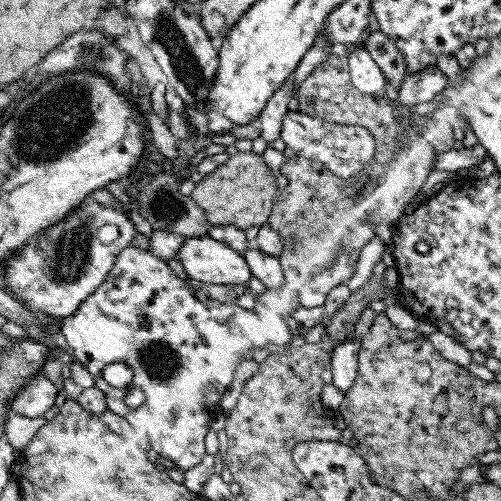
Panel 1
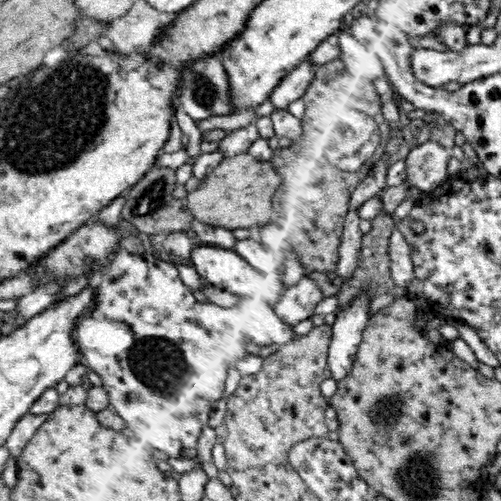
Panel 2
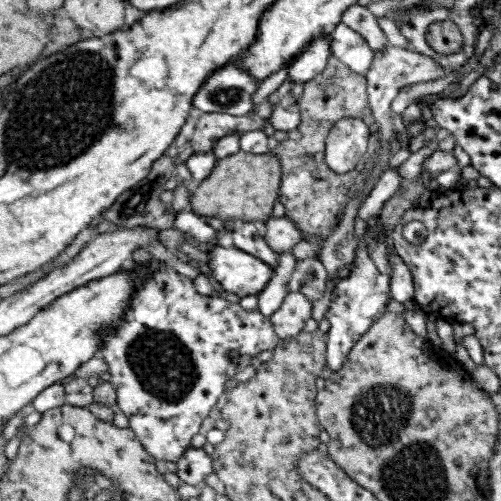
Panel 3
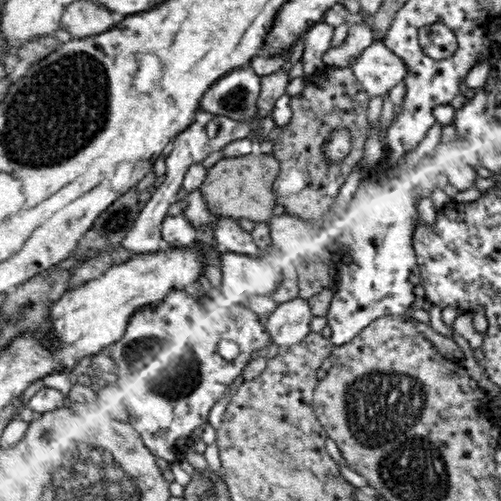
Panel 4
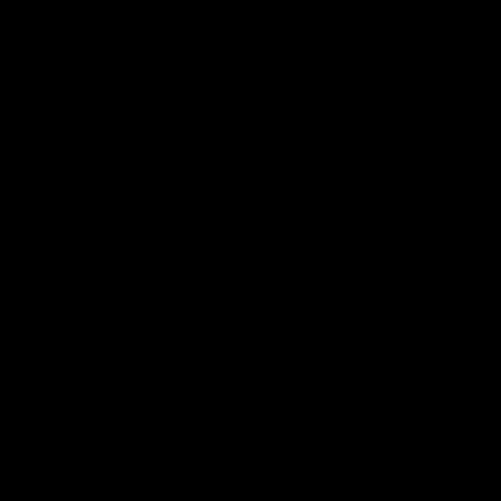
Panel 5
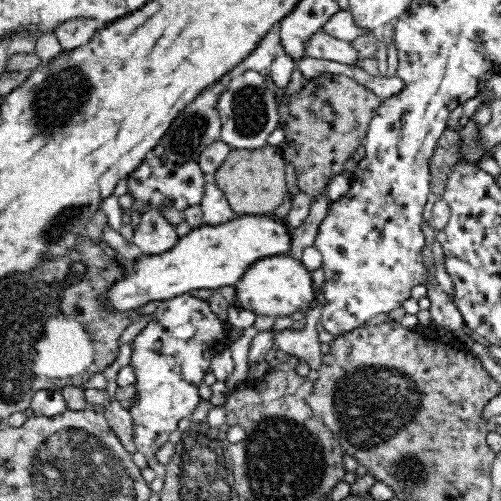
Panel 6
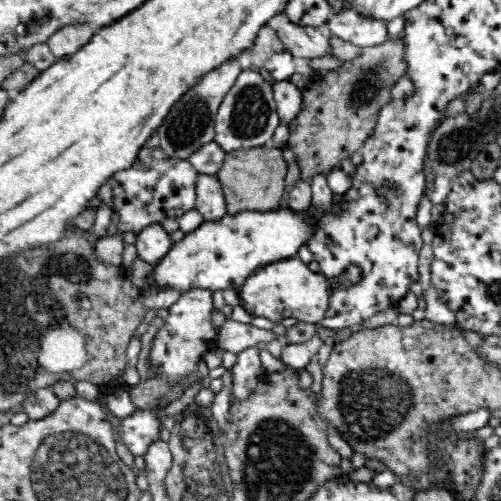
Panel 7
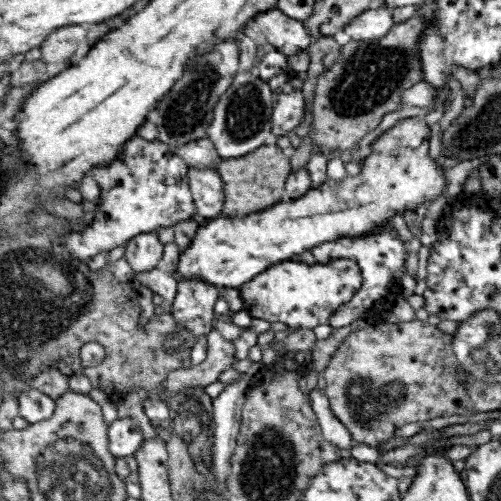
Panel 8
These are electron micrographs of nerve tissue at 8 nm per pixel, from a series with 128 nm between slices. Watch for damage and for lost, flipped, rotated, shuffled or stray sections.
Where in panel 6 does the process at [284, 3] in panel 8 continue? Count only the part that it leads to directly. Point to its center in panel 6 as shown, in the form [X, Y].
[310, 19]

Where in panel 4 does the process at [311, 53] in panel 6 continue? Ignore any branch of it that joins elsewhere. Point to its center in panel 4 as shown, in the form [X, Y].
[379, 68]

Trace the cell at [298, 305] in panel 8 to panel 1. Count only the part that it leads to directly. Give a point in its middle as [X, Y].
[207, 259]

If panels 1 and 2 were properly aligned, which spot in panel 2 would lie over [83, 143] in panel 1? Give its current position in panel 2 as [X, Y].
[83, 144]

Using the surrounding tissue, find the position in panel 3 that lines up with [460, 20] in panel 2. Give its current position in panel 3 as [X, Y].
[457, 24]

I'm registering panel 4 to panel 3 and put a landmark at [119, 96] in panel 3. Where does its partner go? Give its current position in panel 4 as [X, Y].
[115, 98]

